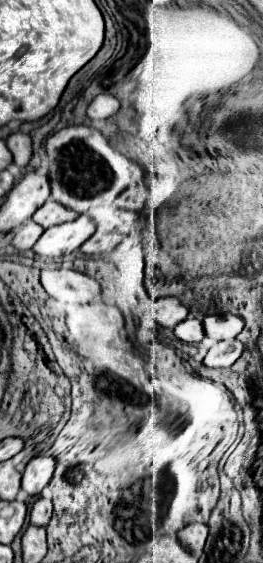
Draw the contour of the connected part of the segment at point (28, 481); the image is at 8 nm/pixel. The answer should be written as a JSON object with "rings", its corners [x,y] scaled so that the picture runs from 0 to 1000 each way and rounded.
{"rings":[[[190,806],[114,817],[114,824],[99,828],[91,845],[84,845],[84,870],[106,881],[144,881],[160,874],[160,867],[190,856],[205,828],[213,828],[213,817]]]}

